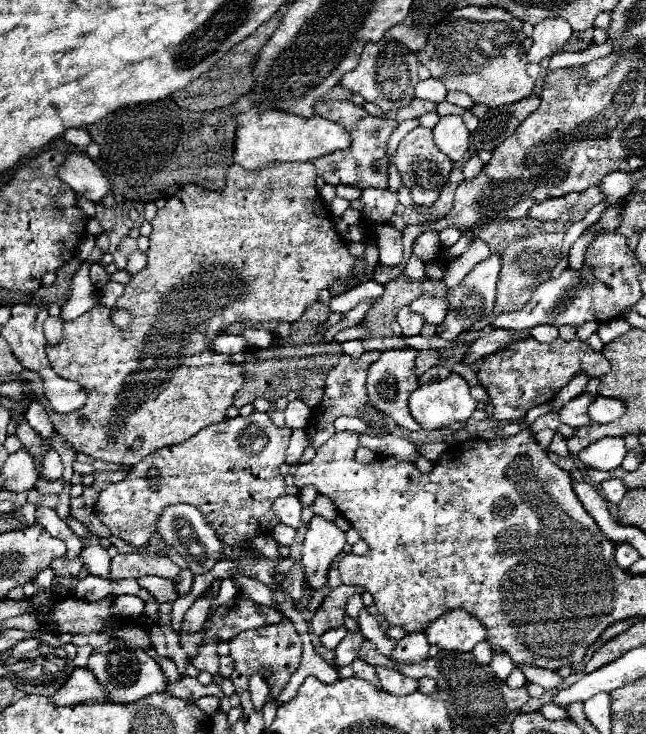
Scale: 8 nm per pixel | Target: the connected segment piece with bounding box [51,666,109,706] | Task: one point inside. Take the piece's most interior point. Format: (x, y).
(82, 687)

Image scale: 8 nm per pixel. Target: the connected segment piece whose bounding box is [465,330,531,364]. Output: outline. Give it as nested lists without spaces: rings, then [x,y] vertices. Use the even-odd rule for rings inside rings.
[[[491,330],[491,334],[485,334],[483,338],[475,340],[475,344],[471,344],[469,354],[467,354],[467,364],[473,364],[477,358],[483,358],[487,354],[499,352],[503,348],[509,348],[511,344],[525,340],[531,336],[531,330],[521,330],[521,332],[513,332],[513,330]]]

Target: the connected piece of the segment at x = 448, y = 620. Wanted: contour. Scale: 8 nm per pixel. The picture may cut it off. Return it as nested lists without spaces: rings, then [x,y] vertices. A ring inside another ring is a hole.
[[[447,610],[425,630],[427,642],[443,650],[471,652],[473,646],[487,638],[487,628],[465,610]]]

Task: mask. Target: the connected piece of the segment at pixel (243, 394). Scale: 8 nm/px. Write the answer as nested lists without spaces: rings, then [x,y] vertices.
[[[315,302],[297,322],[291,324],[291,336],[275,338],[267,350],[247,350],[245,358],[245,374],[247,380],[243,388],[235,394],[235,406],[241,408],[245,404],[251,404],[255,398],[267,398],[273,400],[277,396],[287,396],[291,390],[301,392],[301,400],[315,408],[323,398],[323,388],[327,374],[337,366],[337,360],[343,356],[341,344],[337,342],[323,342],[323,336],[315,332],[319,324],[323,324],[329,316],[329,306],[323,302]]]

